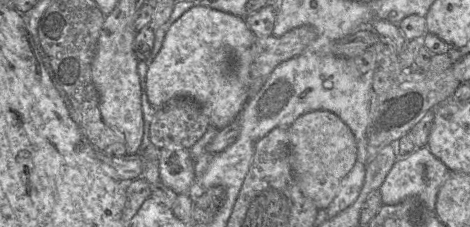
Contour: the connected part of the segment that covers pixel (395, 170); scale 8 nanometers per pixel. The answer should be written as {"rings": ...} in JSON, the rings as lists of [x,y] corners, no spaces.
{"rings":[[[428,147],[417,148],[405,158],[398,158],[379,188],[383,204],[394,205],[410,196],[420,197],[430,211],[435,211],[436,199],[450,170],[436,158]]]}

